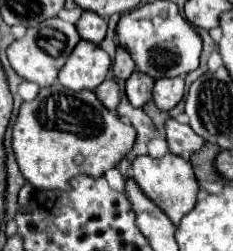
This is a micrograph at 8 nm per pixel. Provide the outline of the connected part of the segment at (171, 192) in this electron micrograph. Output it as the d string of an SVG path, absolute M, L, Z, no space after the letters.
M168 153L162 159L152 159L148 155L140 155L132 163L132 179L142 189L142 193L148 199L152 199L170 217L170 221L174 225L178 225L182 221L182 217L194 209L196 195L198 195L198 183L194 179L190 161L184 157L178 157L174 153Z

